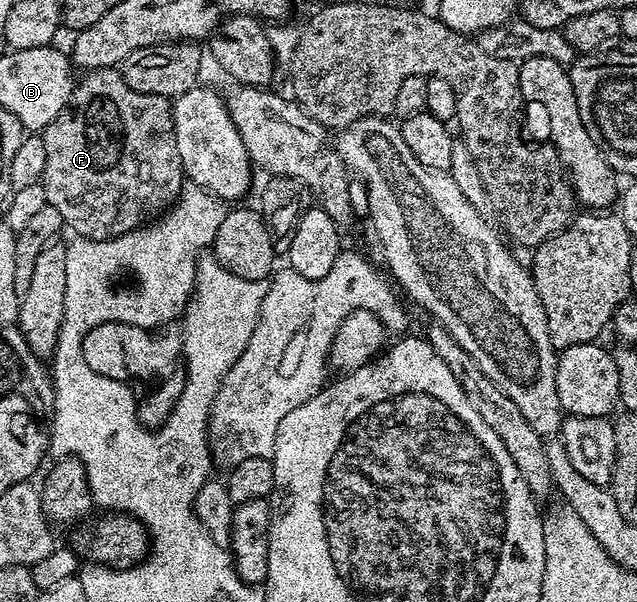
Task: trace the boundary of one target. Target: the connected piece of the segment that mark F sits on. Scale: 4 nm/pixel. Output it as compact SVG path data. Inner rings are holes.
M101 67L98 71L90 71L82 74L82 76L82 79L80 76L76 80L71 97L59 113L59 117L55 117L55 121L51 121L51 125L47 125L44 129L43 145L47 145L47 169L43 169L43 177L40 182L45 186L46 204L59 209L62 224L68 230L70 227L74 236L83 239L107 239L111 241L117 235L126 235L127 232L148 224L154 217L168 211L177 202L177 196L181 193L186 177L179 161L179 145L175 145L175 121L173 120L173 104L170 100L131 89L131 85L127 85L127 81L123 81L117 67Z

